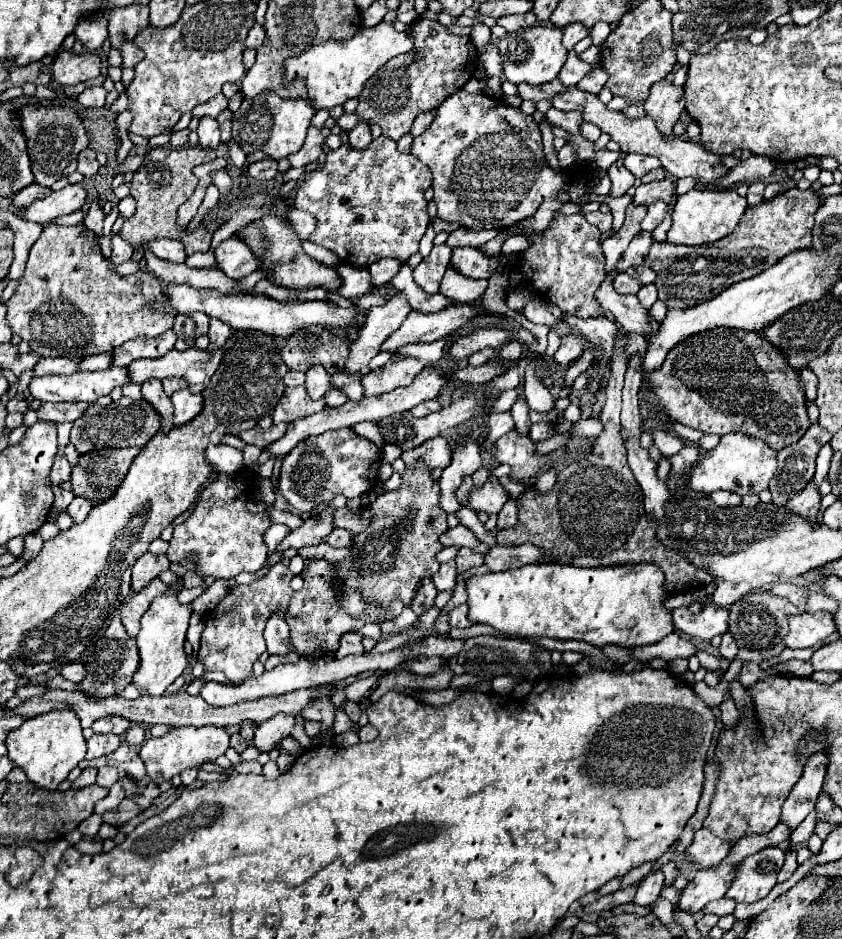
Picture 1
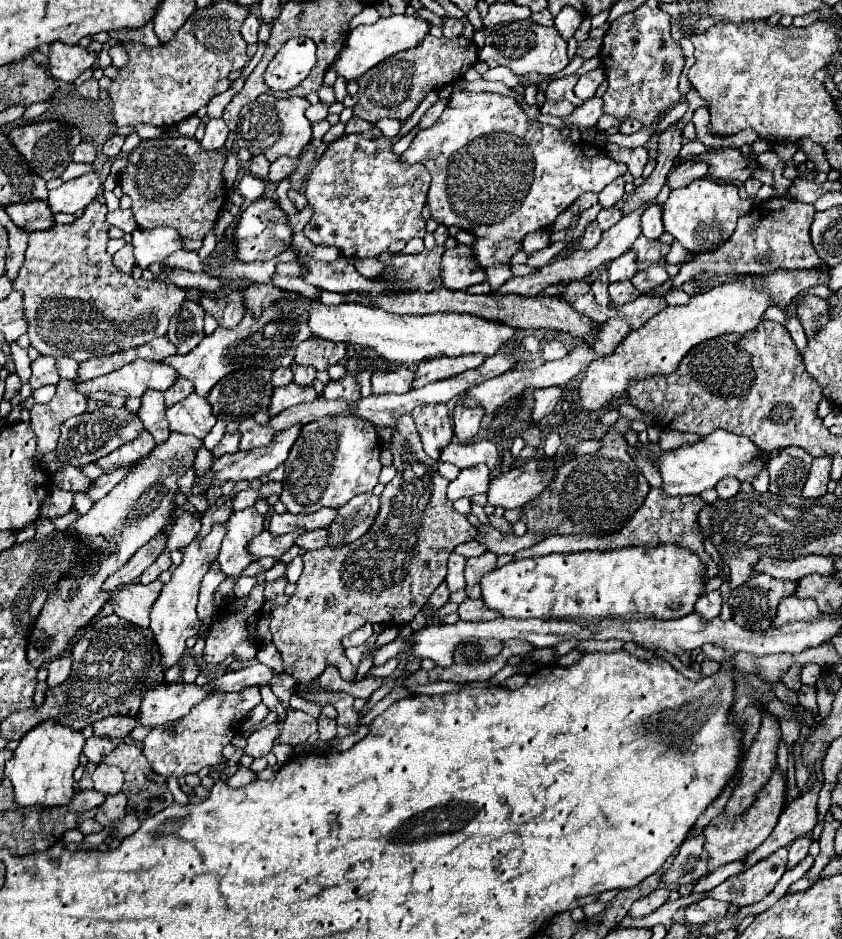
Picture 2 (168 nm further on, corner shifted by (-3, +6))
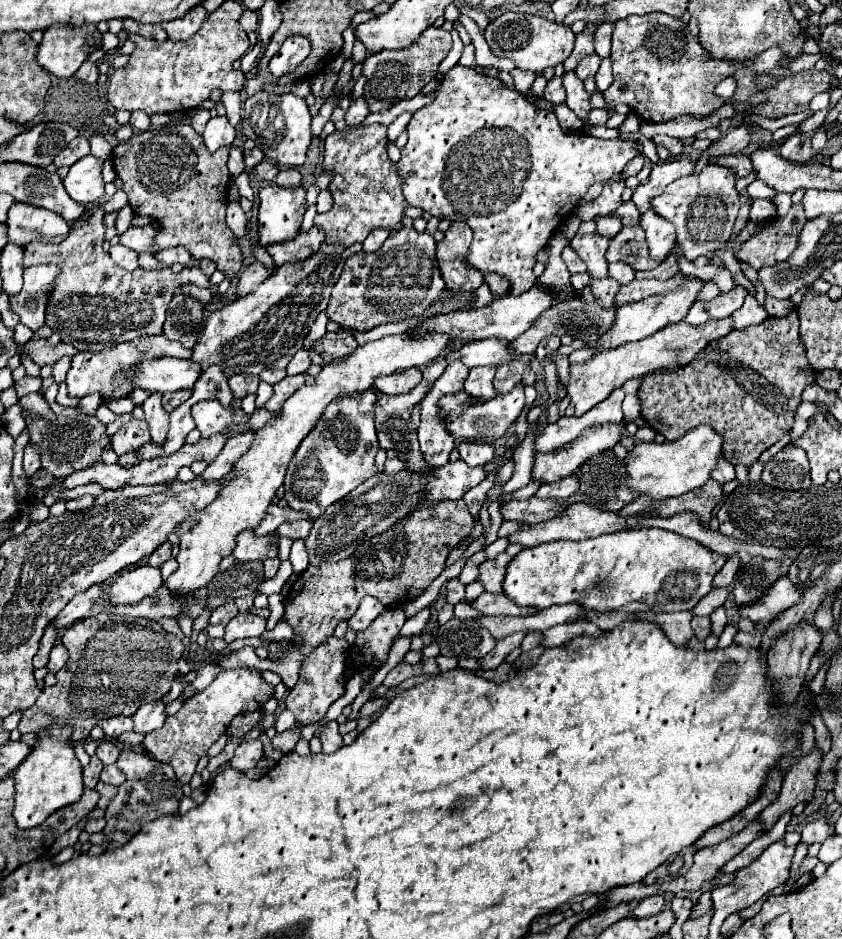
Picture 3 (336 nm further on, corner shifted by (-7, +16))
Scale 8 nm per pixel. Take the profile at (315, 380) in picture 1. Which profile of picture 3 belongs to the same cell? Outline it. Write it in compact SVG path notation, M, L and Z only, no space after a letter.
M298 350L294 354L294 358L288 362L286 366L286 374L288 376L294 376L294 374L304 374L310 366L310 358L308 358L308 352L306 350Z

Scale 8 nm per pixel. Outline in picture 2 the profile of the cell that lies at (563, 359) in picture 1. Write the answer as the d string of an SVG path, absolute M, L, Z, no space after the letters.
M546 342L546 346L544 346L544 350L542 350L542 358L544 360L560 360L560 358L564 358L566 354L568 354L570 350L562 344L562 342Z

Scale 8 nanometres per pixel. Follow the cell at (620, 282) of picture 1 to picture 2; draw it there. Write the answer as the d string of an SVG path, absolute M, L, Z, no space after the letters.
M622 280L622 282L610 284L610 296L612 296L612 306L620 306L630 300L636 300L638 290L632 286L630 280Z

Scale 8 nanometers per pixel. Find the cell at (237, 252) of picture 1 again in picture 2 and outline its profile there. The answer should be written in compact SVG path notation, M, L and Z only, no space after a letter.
M260 198L252 202L234 226L234 256L240 262L266 262L288 250L292 242L292 230L286 224L286 214L280 210L278 202L272 198Z

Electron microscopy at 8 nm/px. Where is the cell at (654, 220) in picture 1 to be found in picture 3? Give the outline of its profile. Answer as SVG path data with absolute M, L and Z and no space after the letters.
M648 210L648 212L642 214L642 228L646 232L650 258L656 260L656 262L666 260L672 246L676 244L674 224L670 224L668 220L662 220L656 212Z

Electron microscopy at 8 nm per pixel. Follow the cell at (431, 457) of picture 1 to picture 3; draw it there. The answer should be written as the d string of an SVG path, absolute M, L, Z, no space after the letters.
M460 442L458 446L460 458L468 466L484 466L494 460L494 448L488 444L476 444L476 442Z

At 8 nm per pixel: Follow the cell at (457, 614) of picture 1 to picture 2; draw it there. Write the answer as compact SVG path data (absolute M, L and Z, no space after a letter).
M466 598L458 606L458 614L460 614L460 620L494 620L500 616L496 610L488 610L484 602L472 600L472 598Z

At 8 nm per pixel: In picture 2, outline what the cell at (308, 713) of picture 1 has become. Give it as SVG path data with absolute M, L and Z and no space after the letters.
M320 716L318 718L318 734L320 734L320 740L330 742L336 736L336 720Z

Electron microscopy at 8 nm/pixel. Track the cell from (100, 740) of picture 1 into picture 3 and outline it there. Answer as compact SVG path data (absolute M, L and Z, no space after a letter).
M100 740L100 742L98 742L96 756L102 760L104 766L114 764L114 762L118 760L118 754L120 754L120 746L118 746L114 740Z

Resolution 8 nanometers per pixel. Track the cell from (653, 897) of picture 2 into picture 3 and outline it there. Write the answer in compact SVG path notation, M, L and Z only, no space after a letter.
M658 894L658 896L650 896L646 900L640 900L638 906L634 906L632 916L634 918L650 918L662 910L664 910L664 898Z

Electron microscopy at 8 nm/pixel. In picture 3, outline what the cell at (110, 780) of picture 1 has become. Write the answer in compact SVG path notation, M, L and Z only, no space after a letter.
M110 764L110 766L104 766L104 770L102 770L102 774L100 774L100 780L102 780L104 784L120 786L120 784L126 780L126 776L118 770L116 764Z

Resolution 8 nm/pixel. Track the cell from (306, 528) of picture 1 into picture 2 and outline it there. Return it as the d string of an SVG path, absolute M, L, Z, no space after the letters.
M298 528L294 532L282 534L282 536L274 536L268 530L264 530L262 534L258 534L258 538L254 538L250 542L250 554L258 560L262 556L272 556L272 558L282 558L282 554L296 544L296 540L306 534L306 528Z

